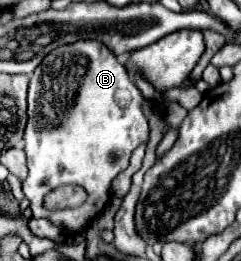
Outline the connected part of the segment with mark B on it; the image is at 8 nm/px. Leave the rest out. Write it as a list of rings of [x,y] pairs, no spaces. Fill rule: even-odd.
[[[75,41],[51,51],[39,67],[33,71],[29,81],[29,121],[25,127],[25,153],[29,175],[23,181],[23,193],[31,201],[33,217],[45,217],[53,225],[63,227],[71,235],[89,229],[91,221],[103,213],[111,197],[113,179],[127,169],[129,157],[137,145],[149,139],[149,121],[141,109],[143,95],[131,81],[121,61],[99,41]],[[61,185],[81,185],[87,191],[87,201],[77,209],[47,211],[43,197]]]

